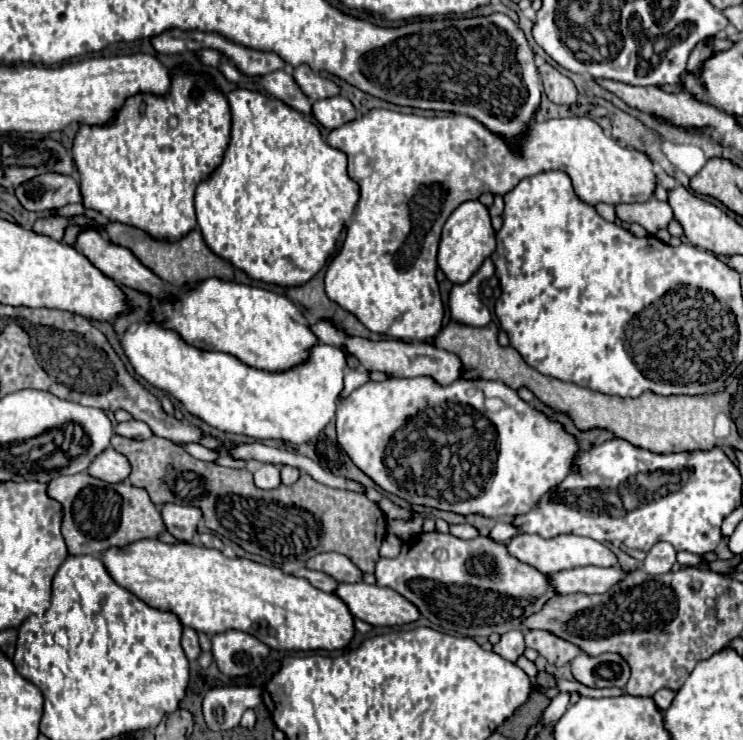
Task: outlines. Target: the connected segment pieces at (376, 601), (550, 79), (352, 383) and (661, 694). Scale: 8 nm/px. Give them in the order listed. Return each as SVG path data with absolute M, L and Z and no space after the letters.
M342 583L336 595L348 605L356 619L362 619L374 627L408 625L420 619L420 611L406 597L390 587L378 587L368 583Z
M542 63L538 69L540 69L544 93L548 95L548 99L552 103L556 103L556 105L574 105L576 103L578 91L576 91L576 85L572 83L572 79L562 75L550 63Z
M346 369L346 377L344 377L344 391L342 391L342 395L340 395L340 397L350 395L356 387L364 385L368 379L370 379L370 373L368 373L368 371L362 371L362 369Z
M660 689L660 691L654 695L654 701L656 701L656 705L658 705L662 711L666 711L666 709L672 705L674 695L676 695L676 691L672 691L672 689Z

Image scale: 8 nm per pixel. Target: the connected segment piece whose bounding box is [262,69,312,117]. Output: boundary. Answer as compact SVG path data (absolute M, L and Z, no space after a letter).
M282 69L276 73L268 73L262 77L262 85L276 99L298 109L302 115L312 117L312 101L302 93L302 89L296 85L296 81L290 73L286 73Z

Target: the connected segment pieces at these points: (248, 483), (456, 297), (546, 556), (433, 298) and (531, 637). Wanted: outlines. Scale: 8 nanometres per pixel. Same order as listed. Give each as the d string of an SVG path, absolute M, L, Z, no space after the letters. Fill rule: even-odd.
M112 437L112 447L126 455L130 465L132 465L132 475L130 483L136 487L142 487L148 491L150 499L158 505L164 507L166 503L176 503L176 505L194 505L200 507L204 513L206 527L214 531L220 537L226 537L240 545L248 553L256 553L268 561L272 561L276 567L280 567L284 561L308 561L308 557L314 557L318 553L326 551L336 551L354 561L364 573L374 573L376 561L380 559L378 549L380 543L386 535L386 515L380 511L376 503L372 503L366 495L362 493L352 493L344 489L332 489L326 487L318 481L314 481L308 473L302 473L300 479L294 485L280 485L278 489L258 489L252 481L252 473L248 469L228 469L220 467L216 463L206 463L194 459L186 449L180 445L174 445L168 439L162 437L150 437L144 441L128 439L128 437ZM308 519L316 523L320 529L318 535L308 535Z
M488 259L466 283L460 283L460 285L452 287L450 315L452 315L454 321L474 325L474 327L484 327L484 325L490 323L492 315L482 305L482 301L478 297L478 289L480 289L480 283L486 277L492 277L492 275L494 275L494 263Z
M518 533L516 537L510 539L508 551L516 559L520 559L522 563L528 563L528 565L536 567L542 573L558 573L558 571L586 567L586 565L598 565L598 567L618 565L616 555L604 543L594 541L590 537L580 537L580 535L560 535L556 539L542 539L540 535Z
M372 109L368 115L334 129L328 135L328 143L348 155L348 175L360 185L360 201L354 211L354 219L346 229L346 239L326 269L326 293L332 301L354 313L370 331L404 341L428 341L442 327L444 303L436 281L438 243L446 219L460 203L478 199L486 191L494 195L500 193L502 183L506 183L508 177L532 177L550 169L568 173L576 195L590 205L648 201L654 197L656 189L656 173L650 157L636 149L622 147L588 117L564 117L532 123L528 135L520 143L518 155L472 117L418 117L388 109ZM356 155L366 157L370 171L366 177L354 177Z
M526 629L524 639L526 639L526 647L536 649L542 657L548 659L548 663L552 663L556 667L570 663L574 657L578 657L582 653L582 649L578 645L564 641L564 639L556 637L554 633L548 633L546 629Z

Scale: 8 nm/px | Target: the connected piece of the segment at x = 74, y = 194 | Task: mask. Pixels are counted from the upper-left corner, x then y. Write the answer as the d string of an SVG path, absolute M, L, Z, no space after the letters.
M44 173L16 189L16 197L28 211L60 209L68 203L82 203L78 183L70 175Z

